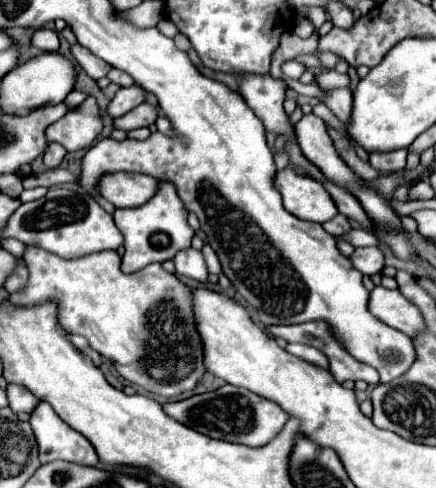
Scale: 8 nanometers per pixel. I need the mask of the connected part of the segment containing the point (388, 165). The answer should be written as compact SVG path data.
M407 149L403 151L391 151L391 155L371 155L369 153L369 163L379 169L379 171L397 171L405 167L407 159Z

